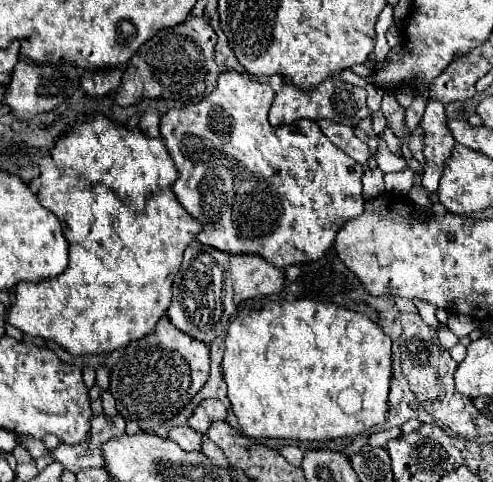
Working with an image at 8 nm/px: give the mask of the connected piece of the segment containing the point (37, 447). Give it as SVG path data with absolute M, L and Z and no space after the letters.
M17 436L17 438L19 439L19 444L28 450L34 460L40 458L45 453L48 453L41 440L25 436Z

